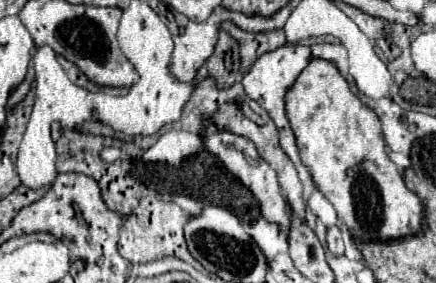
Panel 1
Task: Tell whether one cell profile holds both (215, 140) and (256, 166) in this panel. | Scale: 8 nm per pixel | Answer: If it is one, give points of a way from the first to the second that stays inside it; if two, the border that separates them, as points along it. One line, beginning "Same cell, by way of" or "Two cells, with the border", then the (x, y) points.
Same cell, by way of (225, 154)

